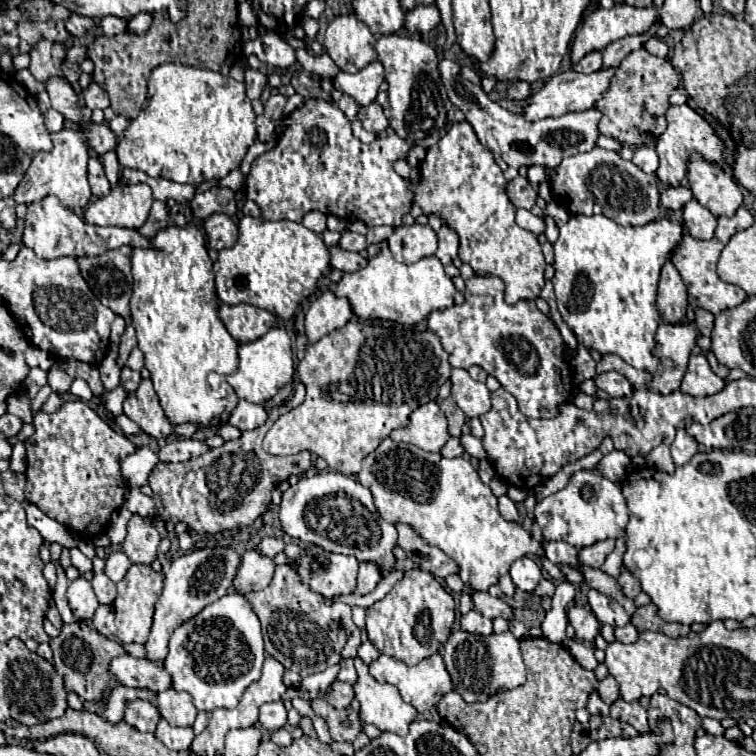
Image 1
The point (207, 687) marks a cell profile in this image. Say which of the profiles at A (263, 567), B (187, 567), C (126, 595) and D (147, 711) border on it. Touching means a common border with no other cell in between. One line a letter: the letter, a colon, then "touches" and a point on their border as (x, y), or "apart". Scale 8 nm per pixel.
A: touches (237, 591)
B: touches (190, 618)
C: apart
D: apart

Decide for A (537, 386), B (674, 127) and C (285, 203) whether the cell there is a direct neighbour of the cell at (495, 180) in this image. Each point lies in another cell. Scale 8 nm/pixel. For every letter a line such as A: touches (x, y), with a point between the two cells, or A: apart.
A: touches (504, 288)
B: apart
C: touches (412, 192)

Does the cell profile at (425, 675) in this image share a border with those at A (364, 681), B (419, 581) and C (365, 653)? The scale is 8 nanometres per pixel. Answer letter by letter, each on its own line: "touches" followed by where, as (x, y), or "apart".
A: touches (396, 688)
B: touches (405, 662)
C: touches (375, 658)

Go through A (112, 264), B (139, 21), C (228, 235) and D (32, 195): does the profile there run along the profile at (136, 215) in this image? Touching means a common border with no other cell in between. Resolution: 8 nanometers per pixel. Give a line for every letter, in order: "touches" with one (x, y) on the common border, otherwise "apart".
A: apart
B: apart
C: apart
D: touches (97, 197)

